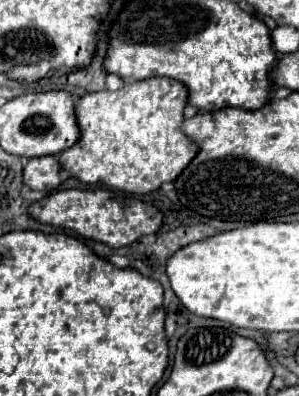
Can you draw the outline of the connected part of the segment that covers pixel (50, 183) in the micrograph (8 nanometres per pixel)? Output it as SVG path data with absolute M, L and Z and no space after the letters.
M34 157L26 163L22 171L24 185L34 191L52 193L60 185L60 165L54 157Z

